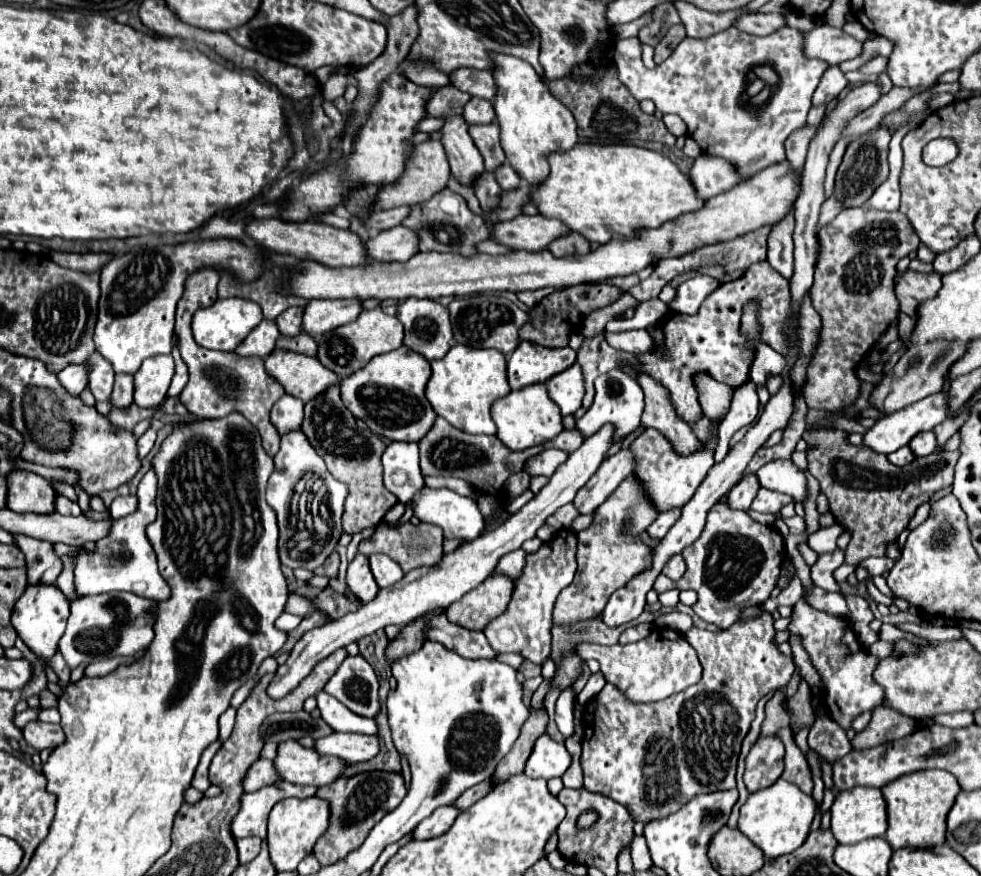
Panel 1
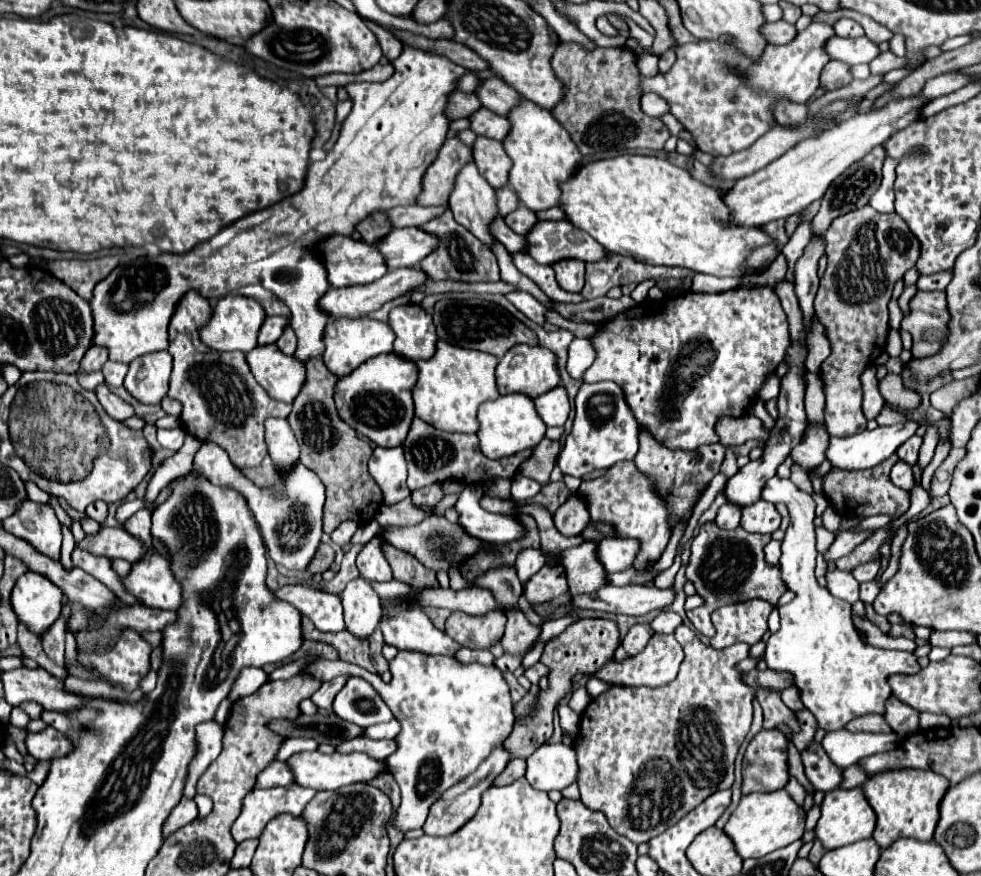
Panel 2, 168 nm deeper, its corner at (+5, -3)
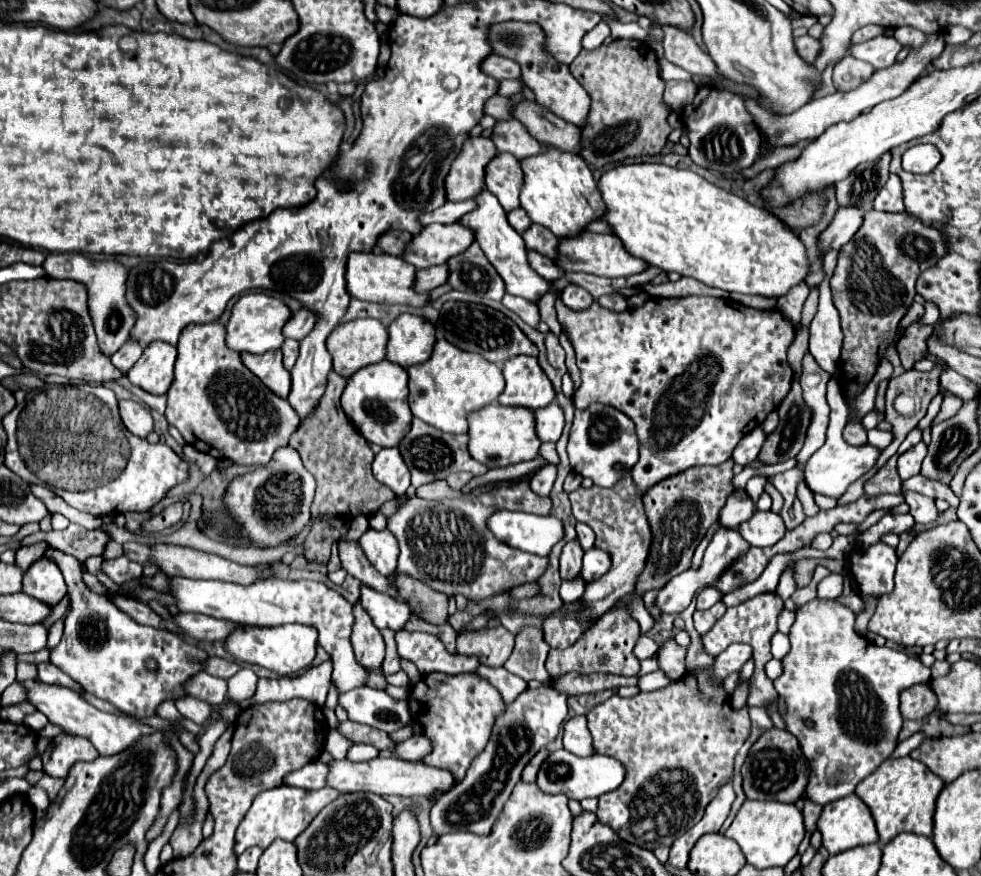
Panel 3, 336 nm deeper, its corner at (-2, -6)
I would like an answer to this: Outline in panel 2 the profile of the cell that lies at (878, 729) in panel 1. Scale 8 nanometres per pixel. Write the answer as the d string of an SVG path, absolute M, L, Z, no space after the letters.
M893 695L885 703L885 721L901 739L919 731L919 713L913 711L909 705L897 701Z

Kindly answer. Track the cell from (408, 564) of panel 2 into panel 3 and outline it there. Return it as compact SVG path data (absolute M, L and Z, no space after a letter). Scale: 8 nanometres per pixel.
M404 574L396 578L396 586L398 598L408 604L412 616L418 616L434 626L448 624L448 598L444 594L430 590L426 584Z

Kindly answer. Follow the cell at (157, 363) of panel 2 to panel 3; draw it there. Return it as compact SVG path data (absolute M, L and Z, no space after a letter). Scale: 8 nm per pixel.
M150 342L144 348L140 360L132 366L132 370L128 370L126 376L134 386L140 386L150 394L166 394L172 384L174 360L176 346L168 346L164 342Z

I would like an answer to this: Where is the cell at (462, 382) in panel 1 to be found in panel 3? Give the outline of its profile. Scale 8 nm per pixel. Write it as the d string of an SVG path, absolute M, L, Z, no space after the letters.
M444 338L434 344L434 352L428 362L412 366L406 372L410 386L408 404L412 414L434 428L452 434L466 434L466 414L496 402L504 390L504 376L496 364L480 358L480 354L458 350Z

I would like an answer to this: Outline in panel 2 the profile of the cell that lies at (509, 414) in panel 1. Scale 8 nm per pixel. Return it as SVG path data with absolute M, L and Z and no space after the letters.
M501 395L495 401L485 401L479 407L477 413L479 419L479 445L481 451L489 459L501 459L509 457L513 453L519 453L527 447L537 447L539 441L545 437L545 423L541 423L541 417L537 415L533 399L527 395Z

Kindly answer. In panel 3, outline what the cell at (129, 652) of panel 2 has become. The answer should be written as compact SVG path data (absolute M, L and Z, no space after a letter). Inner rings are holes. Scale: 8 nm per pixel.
M48 548L44 556L52 558L60 566L72 600L72 610L64 620L62 642L50 652L54 666L76 680L86 692L110 702L120 712L138 720L156 716L156 708L164 700L178 700L186 696L184 684L204 670L202 664L206 662L208 654L202 648L186 644L178 634L142 626L116 608L106 594L90 592L82 582L80 562L76 562L76 558L54 548ZM148 658L158 662L158 670L150 672L144 666Z

